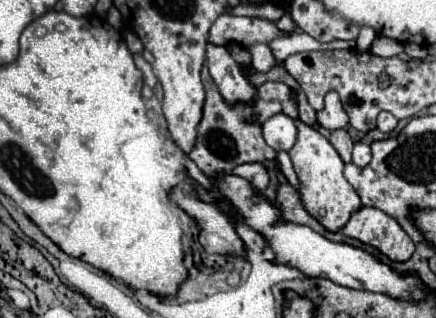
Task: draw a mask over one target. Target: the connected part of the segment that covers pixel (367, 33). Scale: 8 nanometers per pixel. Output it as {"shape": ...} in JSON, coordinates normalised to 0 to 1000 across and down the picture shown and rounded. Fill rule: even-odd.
{"shape":[[[833,85],[833,91],[823,97],[823,116],[814,123],[814,135],[819,135],[814,148],[819,148],[823,160],[846,160],[860,116],[865,116],[865,110],[860,110],[860,97],[851,97],[851,85]]]}

